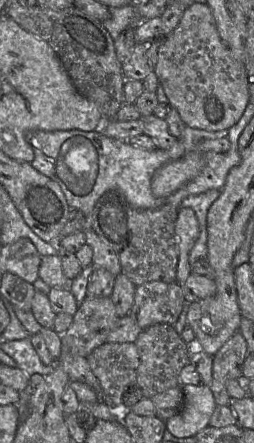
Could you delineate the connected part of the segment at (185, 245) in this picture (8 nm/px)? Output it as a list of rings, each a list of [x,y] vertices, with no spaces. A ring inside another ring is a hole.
[[[179,208],[175,222],[175,234],[178,243],[176,283],[183,286],[191,274],[189,253],[199,236],[199,223],[191,208]]]

